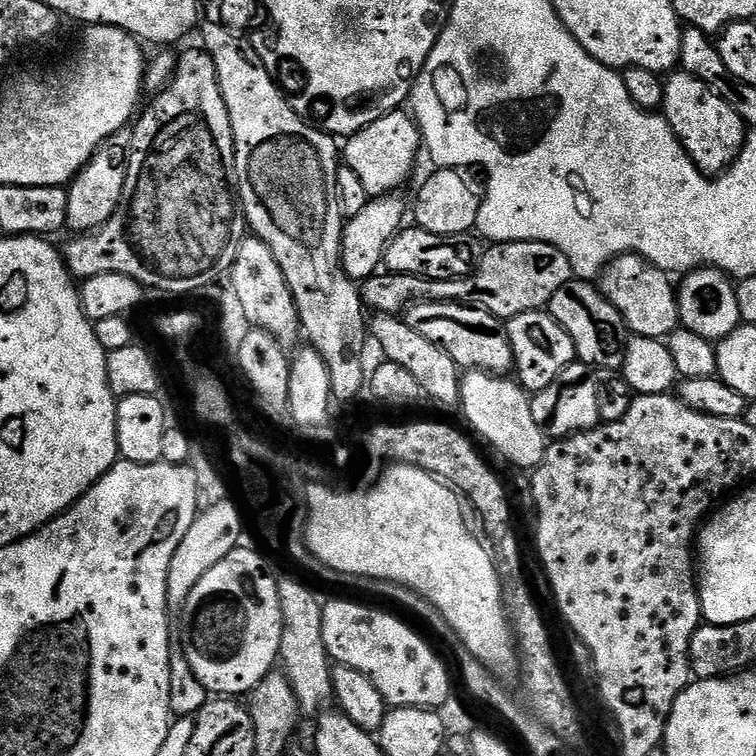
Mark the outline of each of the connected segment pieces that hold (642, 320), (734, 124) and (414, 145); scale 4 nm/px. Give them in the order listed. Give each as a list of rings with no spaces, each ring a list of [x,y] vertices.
[[[616,256],[604,267],[598,277],[600,293],[622,314],[624,327],[632,336],[664,340],[675,328],[681,327],[680,307],[676,301],[677,289],[671,284],[669,273],[656,268],[641,256]]]
[[[676,70],[664,80],[664,121],[674,130],[678,142],[694,162],[694,166],[705,176],[712,178],[736,161],[744,148],[746,125],[704,80],[691,76],[686,71]]]
[[[393,110],[377,115],[373,124],[365,123],[359,130],[353,131],[348,145],[343,145],[342,160],[347,168],[354,170],[362,178],[369,197],[379,198],[395,193],[408,180],[412,167],[416,164],[416,155],[421,155],[422,141],[416,121],[407,111]]]

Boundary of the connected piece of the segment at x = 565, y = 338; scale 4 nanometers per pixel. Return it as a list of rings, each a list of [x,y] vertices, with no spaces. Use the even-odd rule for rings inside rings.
[[[546,310],[518,314],[507,321],[508,337],[512,343],[514,376],[521,388],[529,394],[546,390],[571,364],[577,363],[574,342],[562,326]]]

